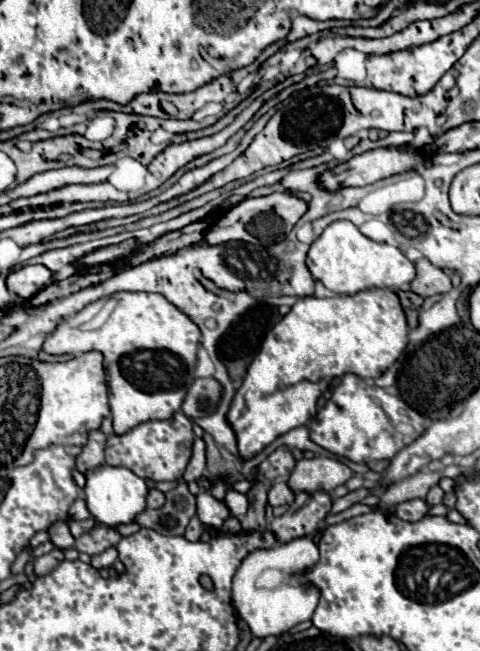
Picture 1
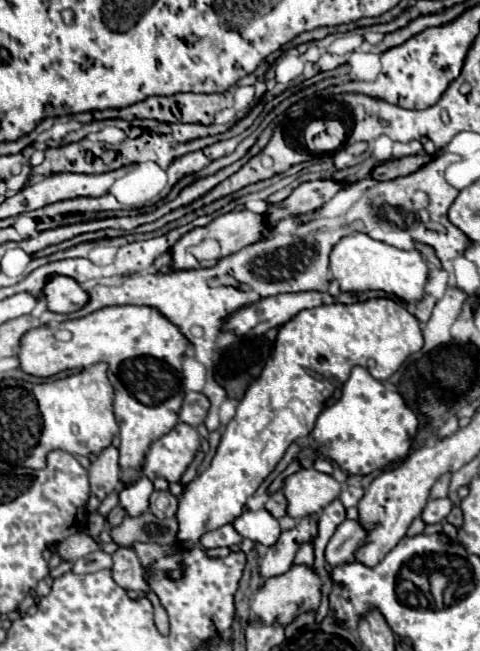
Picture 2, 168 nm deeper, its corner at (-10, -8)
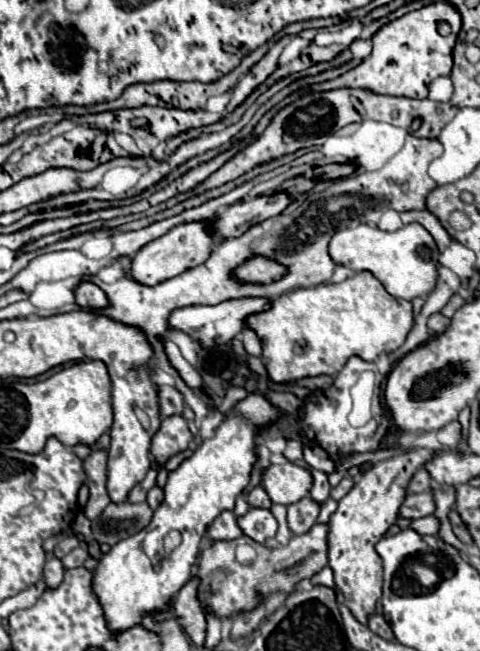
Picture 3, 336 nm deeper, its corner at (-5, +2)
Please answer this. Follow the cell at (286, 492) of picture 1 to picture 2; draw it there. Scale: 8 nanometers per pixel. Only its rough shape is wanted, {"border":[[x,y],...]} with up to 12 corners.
{"border":[[281,490],[269,494],[265,510],[283,518],[287,512],[287,502]]}

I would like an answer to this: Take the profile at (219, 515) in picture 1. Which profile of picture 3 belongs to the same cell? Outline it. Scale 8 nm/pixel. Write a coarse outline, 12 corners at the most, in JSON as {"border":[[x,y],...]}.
{"border":[[250,508],[238,526],[254,542],[274,538],[278,522],[270,510]]}

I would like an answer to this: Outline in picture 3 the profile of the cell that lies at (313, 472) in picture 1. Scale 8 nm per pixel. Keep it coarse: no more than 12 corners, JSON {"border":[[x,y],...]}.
{"border":[[292,462],[272,464],[262,484],[274,504],[310,494],[312,474]]}

